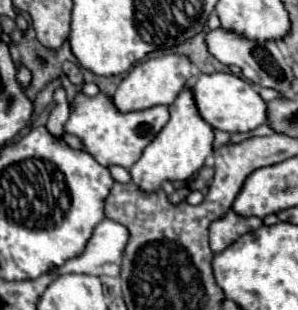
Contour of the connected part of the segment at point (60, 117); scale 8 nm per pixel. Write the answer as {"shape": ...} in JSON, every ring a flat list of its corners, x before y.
{"shape":[[58,87,56,93,54,93,54,109,52,109,50,119,46,123,46,127,48,127,48,131,52,133,54,139,58,139,60,135,64,135,62,127,64,127,64,123,68,119,68,113,70,113,70,105,68,105,66,93,64,93,62,87]]}

